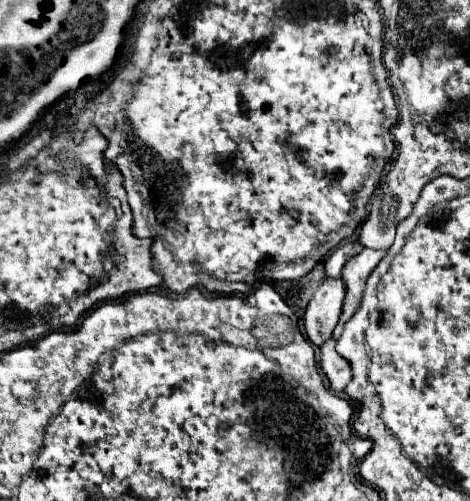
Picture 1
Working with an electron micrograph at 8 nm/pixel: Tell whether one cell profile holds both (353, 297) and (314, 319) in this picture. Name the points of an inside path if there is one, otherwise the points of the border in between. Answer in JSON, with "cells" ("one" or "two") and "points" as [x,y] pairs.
{"cells":"two","points":[[333,338],[333,332],[334,329],[337,327],[342,312],[343,298],[345,297],[344,284],[341,278]]}

